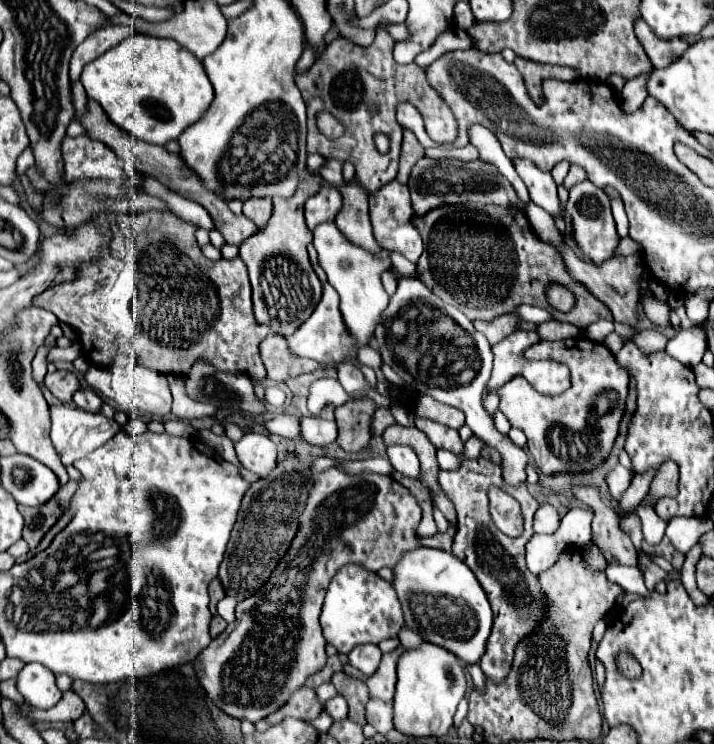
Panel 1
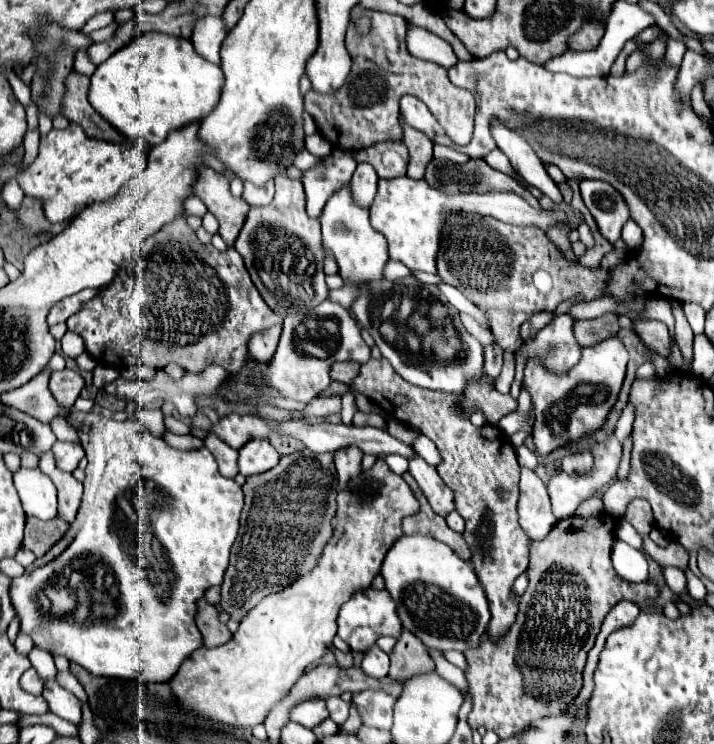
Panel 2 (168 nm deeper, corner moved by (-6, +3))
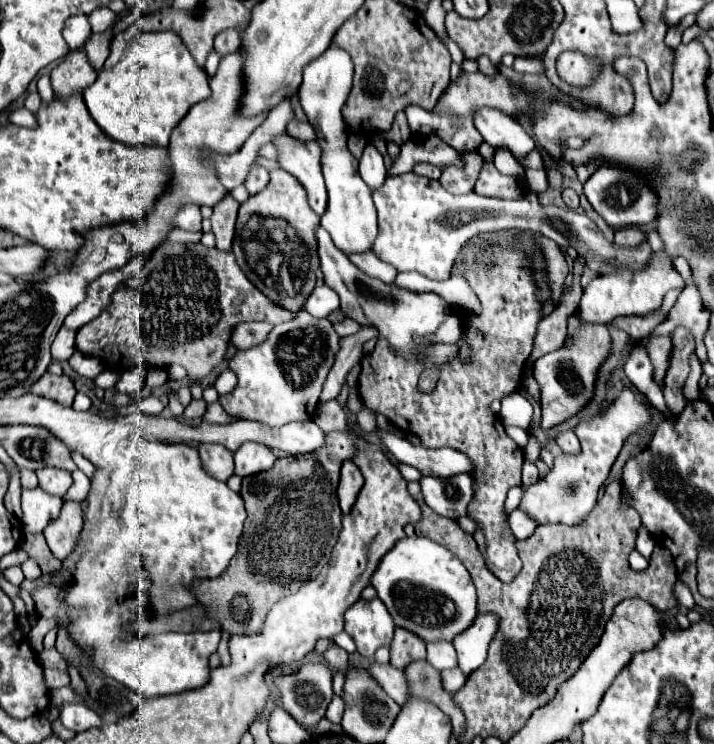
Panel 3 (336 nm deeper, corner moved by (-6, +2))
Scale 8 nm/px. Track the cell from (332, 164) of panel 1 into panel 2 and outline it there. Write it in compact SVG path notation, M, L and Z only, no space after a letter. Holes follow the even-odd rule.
M302 150L302 152L300 152L300 156L296 158L294 166L298 166L300 170L310 170L310 168L314 168L314 166L322 164L322 160L324 160L324 158L318 158L318 156L312 156L310 152Z

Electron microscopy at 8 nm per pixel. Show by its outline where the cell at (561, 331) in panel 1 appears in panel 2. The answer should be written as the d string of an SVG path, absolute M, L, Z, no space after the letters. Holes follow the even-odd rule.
M604 314L594 320L578 320L574 324L574 336L580 346L594 346L618 332L616 314Z

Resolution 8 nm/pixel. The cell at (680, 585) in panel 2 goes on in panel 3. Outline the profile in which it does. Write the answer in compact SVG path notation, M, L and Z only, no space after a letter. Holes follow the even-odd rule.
M678 581L678 583L676 583L676 591L678 591L678 605L692 609L692 607L694 607L694 599L692 599L690 589L688 589L684 583Z

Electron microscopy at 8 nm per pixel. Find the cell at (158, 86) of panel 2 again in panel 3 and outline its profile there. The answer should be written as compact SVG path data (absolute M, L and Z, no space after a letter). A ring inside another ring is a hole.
M160 31L160 33L140 33L132 47L128 49L126 57L118 61L112 69L102 69L98 73L98 79L84 89L84 103L92 115L92 119L100 125L100 129L120 141L130 145L146 145L146 147L168 147L172 129L182 121L182 117L188 113L188 109L206 97L210 97L208 87L208 75L204 69L200 69L194 61L194 57L188 53L186 45L174 31Z

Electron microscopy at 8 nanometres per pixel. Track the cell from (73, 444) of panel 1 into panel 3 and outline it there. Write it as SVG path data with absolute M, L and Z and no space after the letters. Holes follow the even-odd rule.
M56 467L38 469L36 475L38 475L38 487L50 495L56 495L56 497L62 497L68 491L68 487L72 485L70 473L56 469Z

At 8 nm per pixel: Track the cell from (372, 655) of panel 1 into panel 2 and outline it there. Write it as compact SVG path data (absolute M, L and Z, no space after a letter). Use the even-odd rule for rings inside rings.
M374 644L364 652L364 660L360 668L372 678L384 678L388 674L388 654Z

